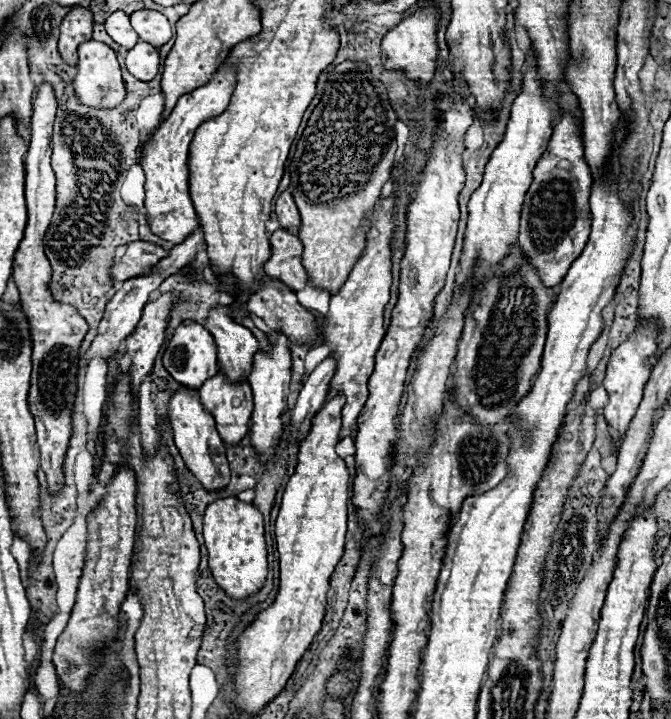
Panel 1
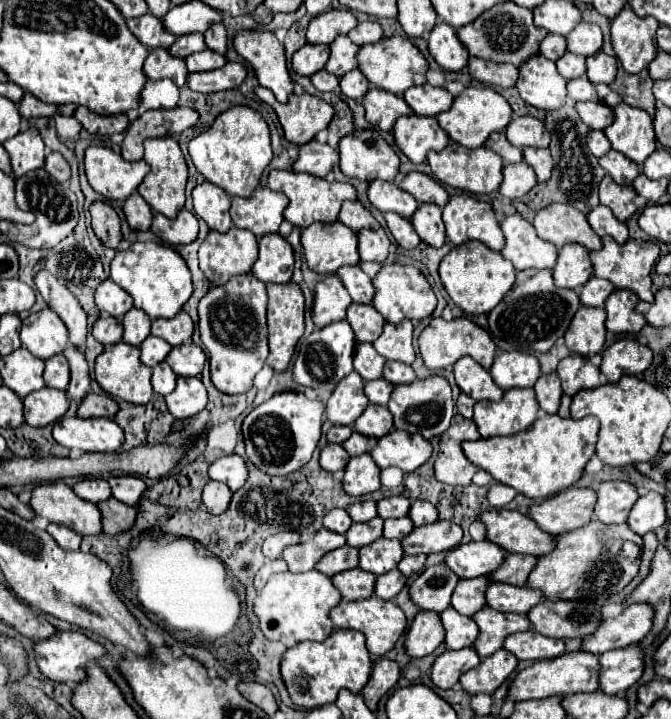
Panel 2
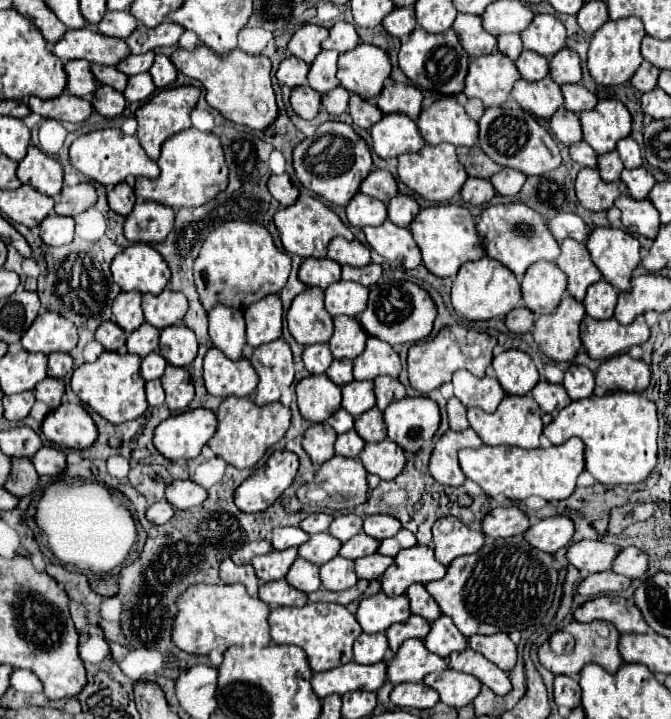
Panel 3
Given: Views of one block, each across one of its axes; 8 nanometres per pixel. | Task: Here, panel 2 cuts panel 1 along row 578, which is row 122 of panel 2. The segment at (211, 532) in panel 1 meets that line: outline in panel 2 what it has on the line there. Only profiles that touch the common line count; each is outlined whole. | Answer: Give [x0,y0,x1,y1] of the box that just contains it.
[188,106,272,198]

